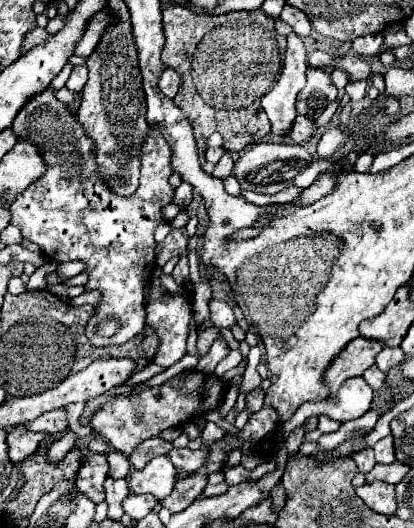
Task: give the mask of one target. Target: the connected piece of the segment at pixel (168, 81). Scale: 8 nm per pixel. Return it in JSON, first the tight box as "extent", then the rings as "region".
{"extent":[158,69,180,99],"region":[[[164,69],[164,73],[162,73],[160,79],[158,79],[158,89],[160,89],[166,97],[174,99],[174,95],[176,95],[176,91],[178,91],[178,85],[180,85],[180,75],[178,75],[174,69]]]}

